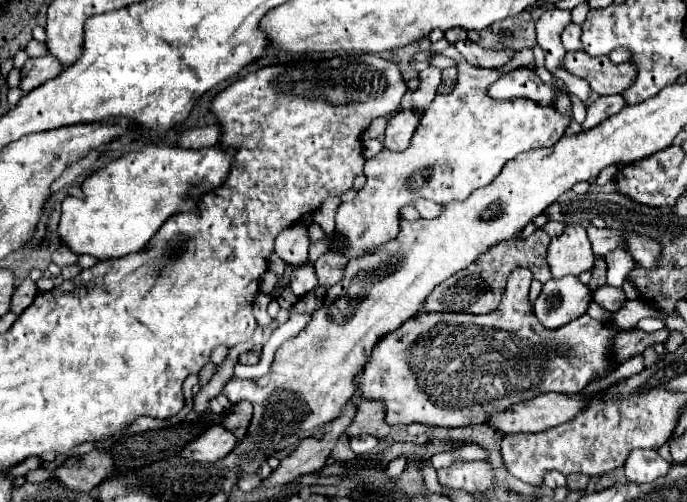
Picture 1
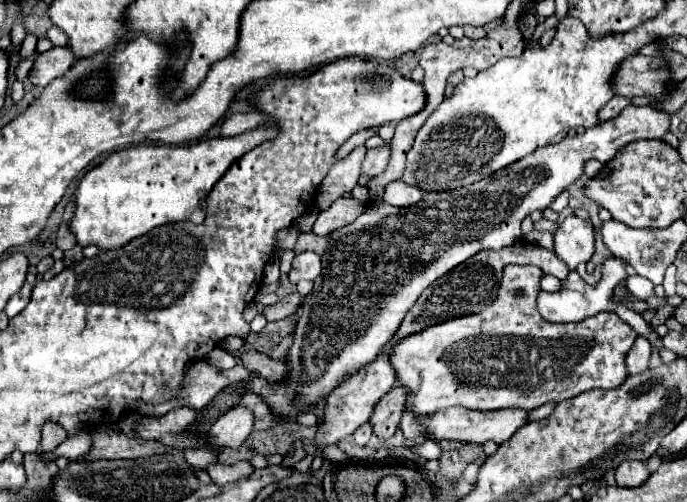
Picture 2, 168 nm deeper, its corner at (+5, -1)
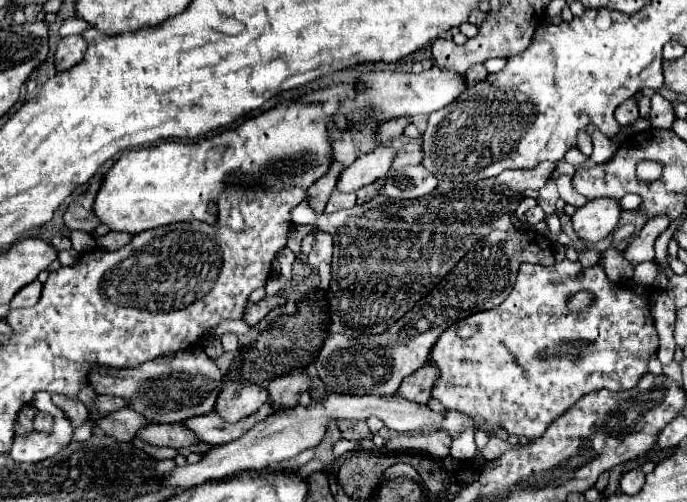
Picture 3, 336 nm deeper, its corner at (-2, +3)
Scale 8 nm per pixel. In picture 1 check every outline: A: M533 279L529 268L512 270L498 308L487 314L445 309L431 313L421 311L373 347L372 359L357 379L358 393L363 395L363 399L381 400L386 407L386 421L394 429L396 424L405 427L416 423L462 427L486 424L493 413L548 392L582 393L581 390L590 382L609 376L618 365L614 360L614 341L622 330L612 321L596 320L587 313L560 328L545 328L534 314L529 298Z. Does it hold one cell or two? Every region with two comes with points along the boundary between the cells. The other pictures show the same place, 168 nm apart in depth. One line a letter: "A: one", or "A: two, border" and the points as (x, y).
A: one

